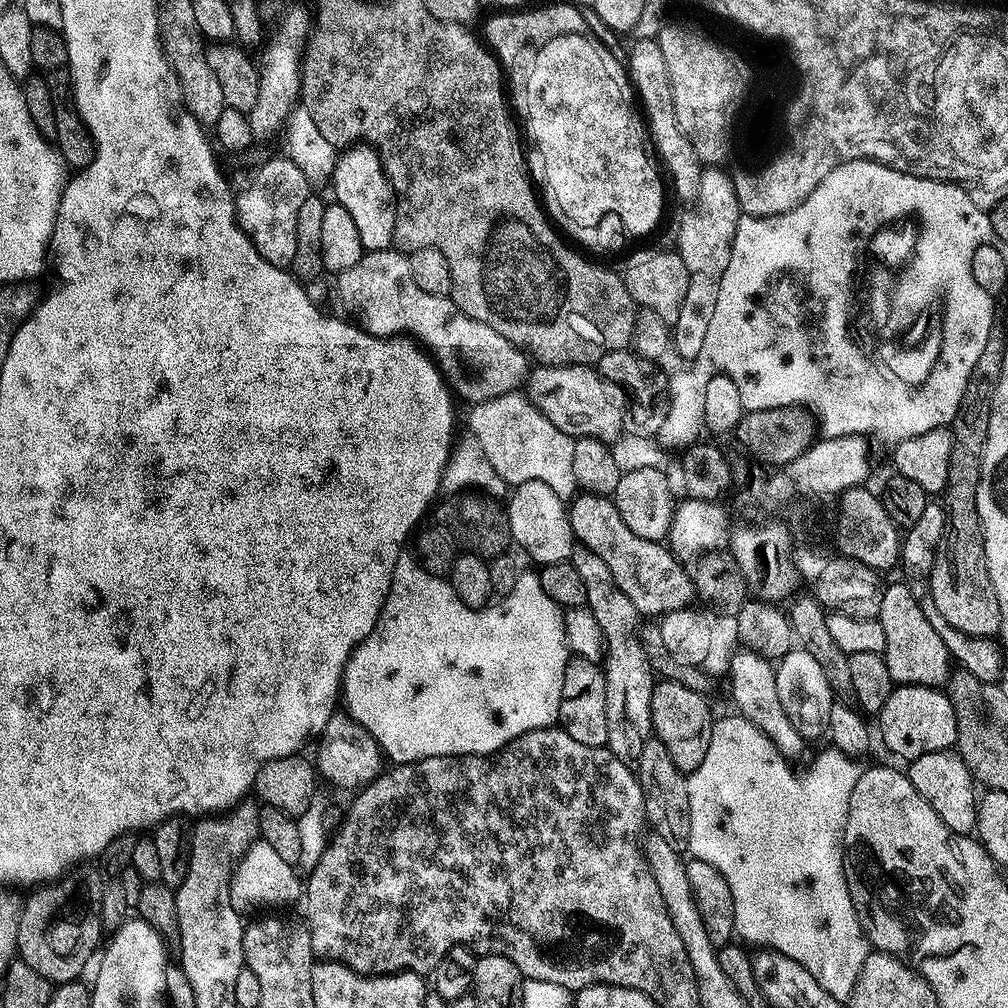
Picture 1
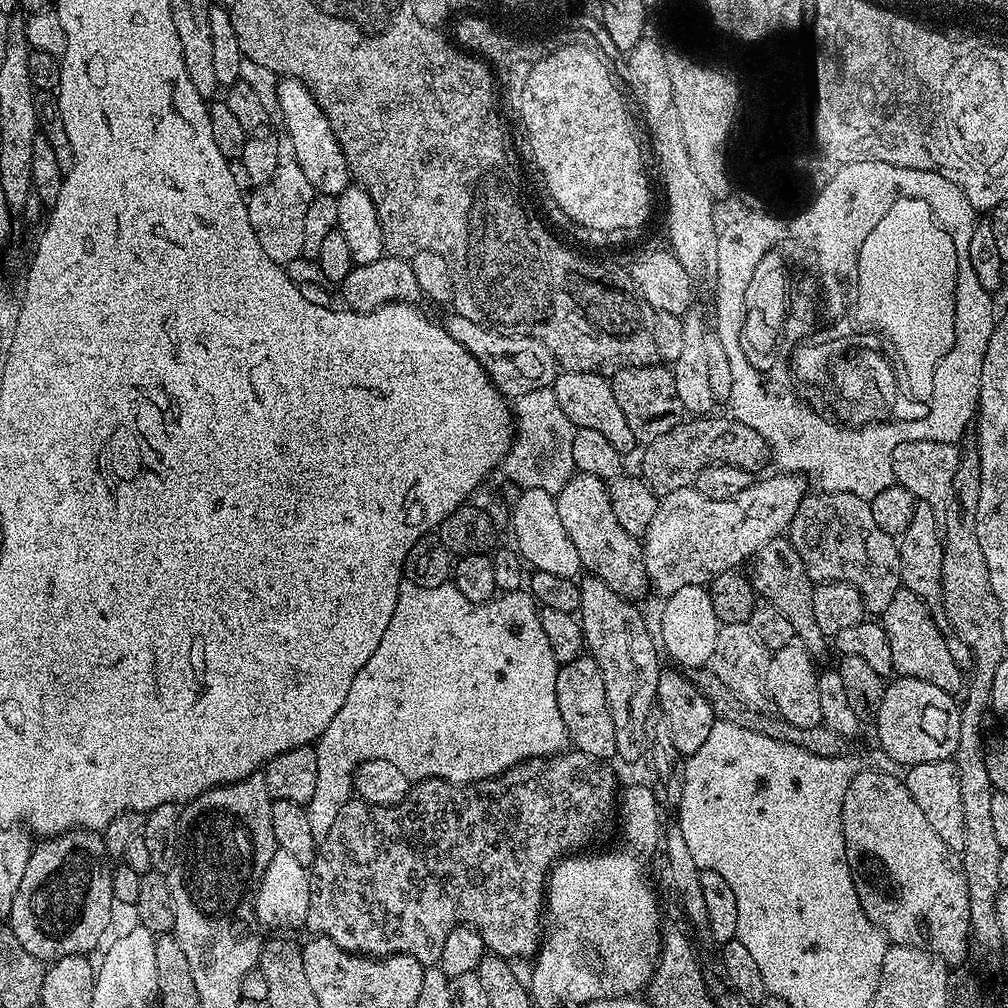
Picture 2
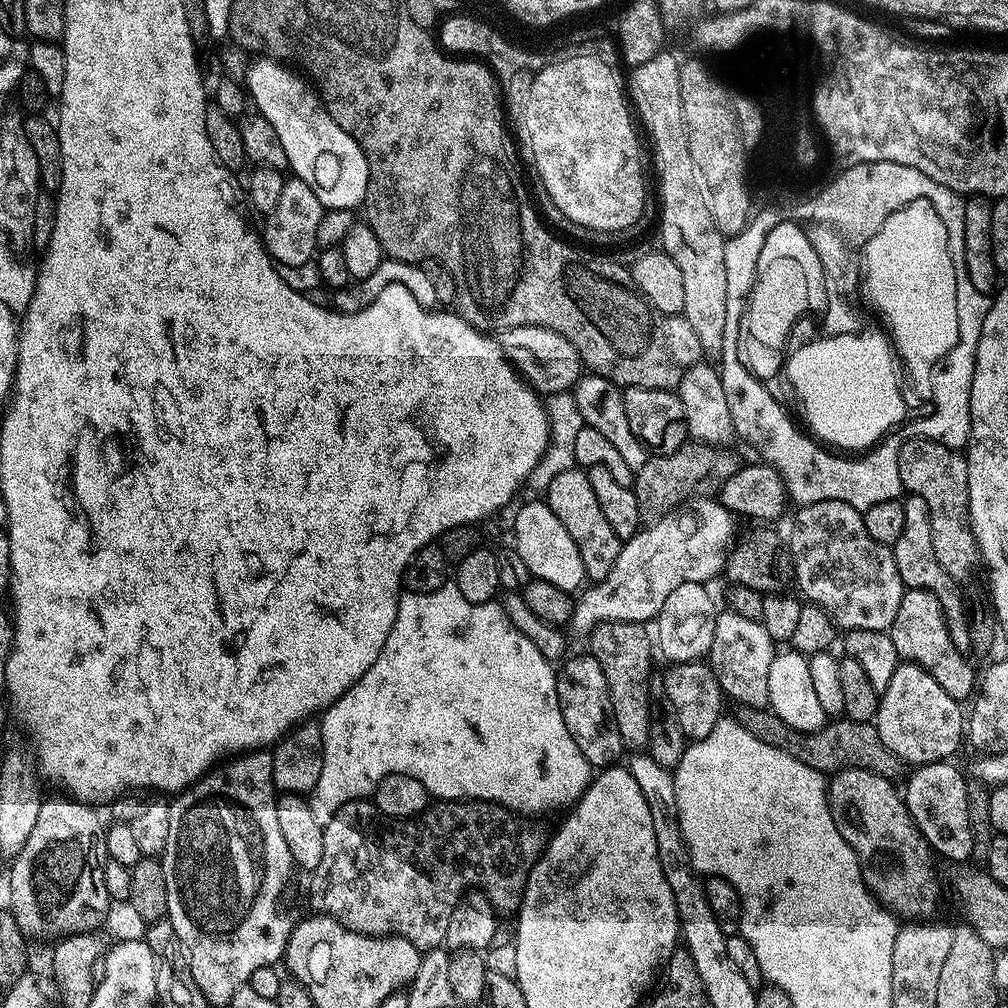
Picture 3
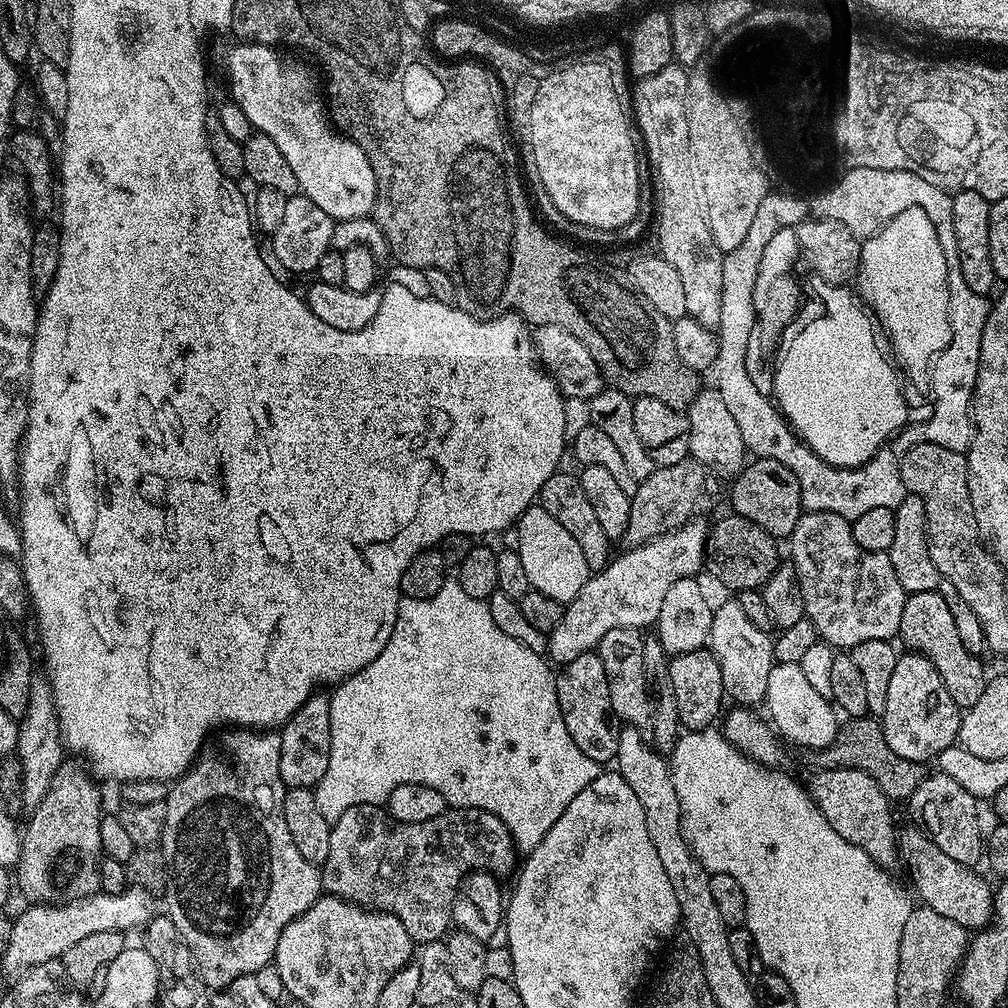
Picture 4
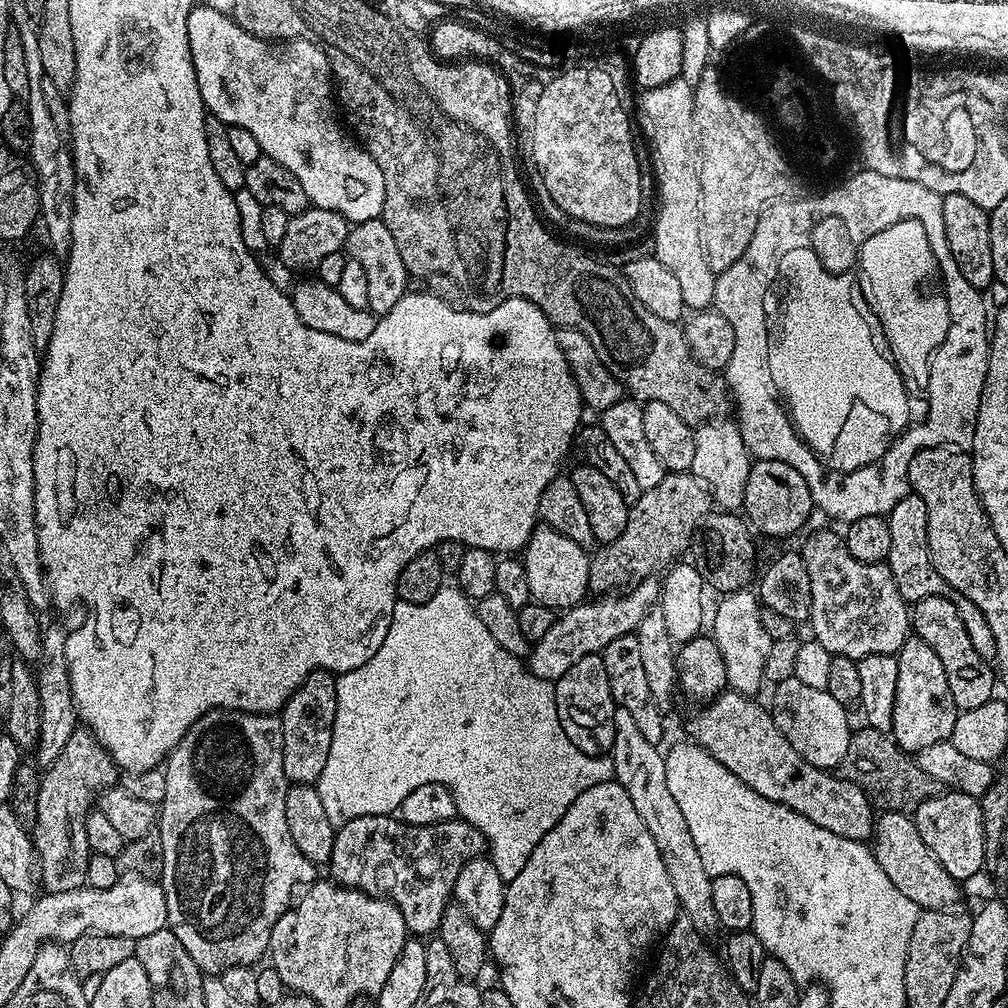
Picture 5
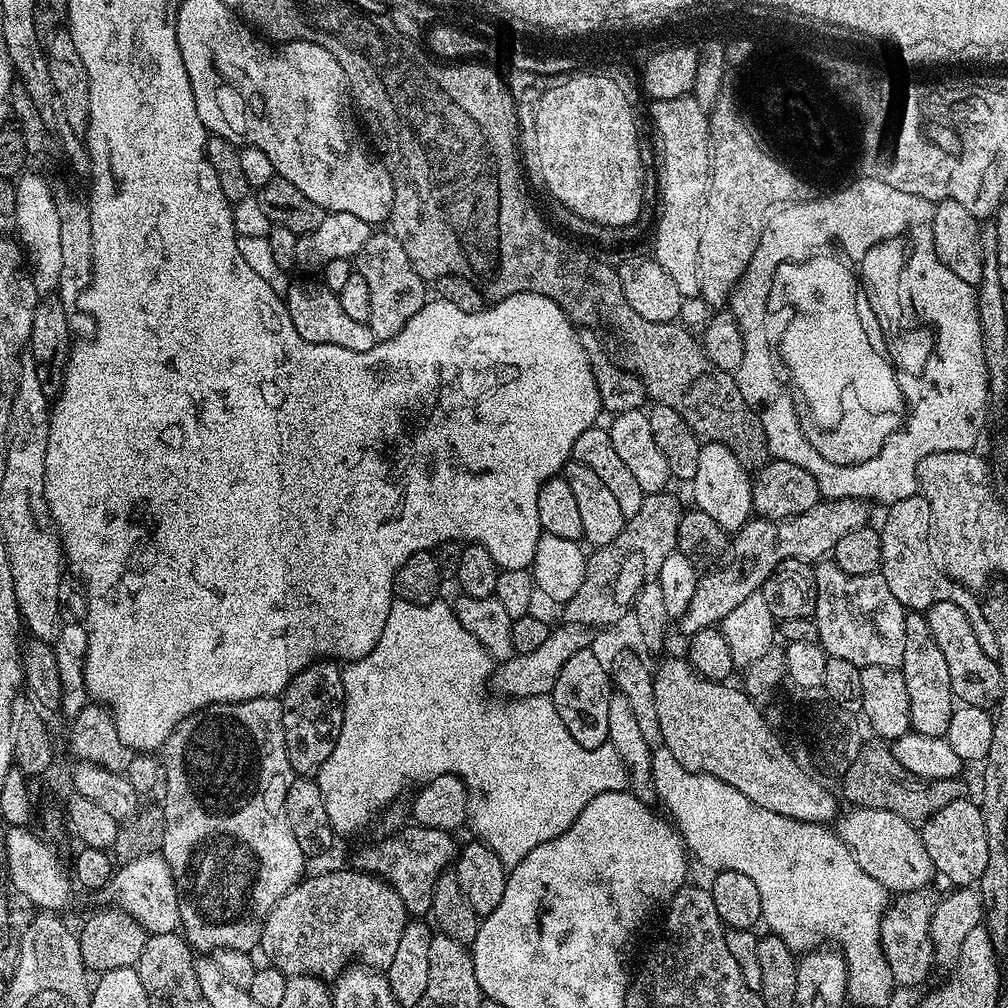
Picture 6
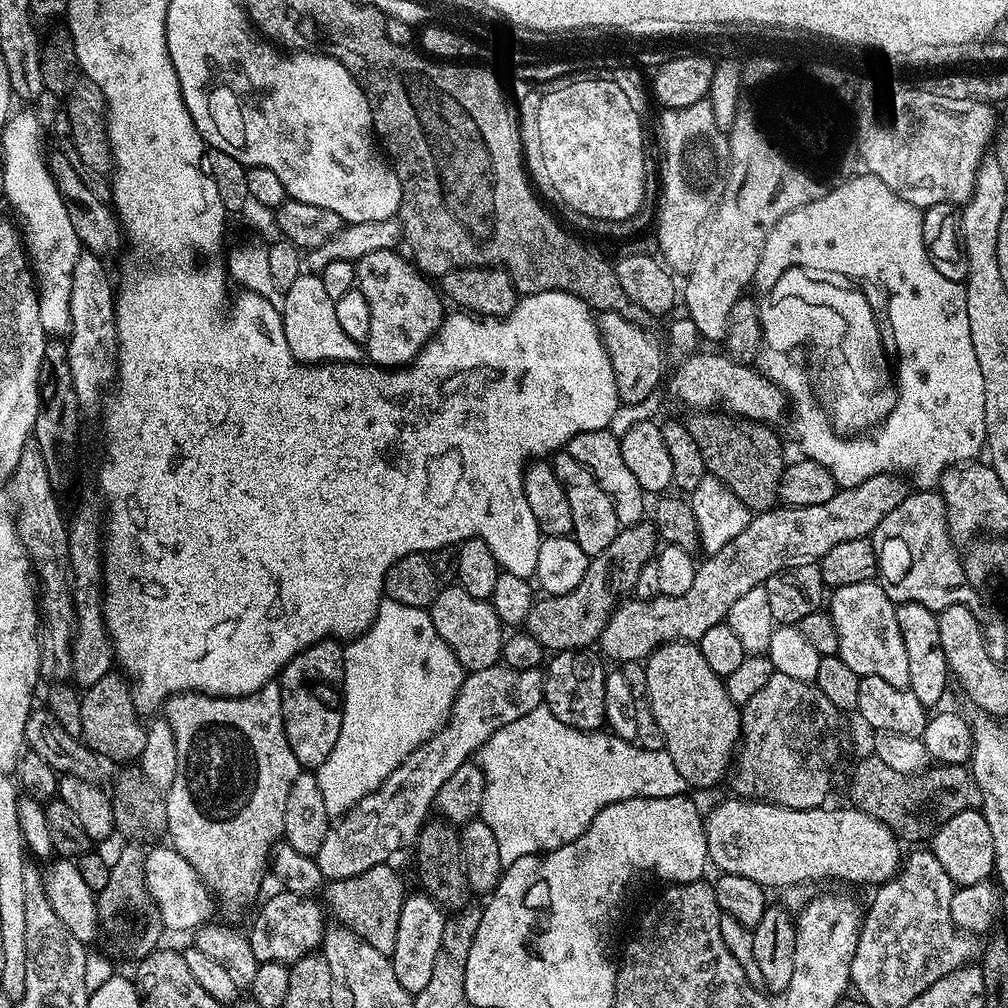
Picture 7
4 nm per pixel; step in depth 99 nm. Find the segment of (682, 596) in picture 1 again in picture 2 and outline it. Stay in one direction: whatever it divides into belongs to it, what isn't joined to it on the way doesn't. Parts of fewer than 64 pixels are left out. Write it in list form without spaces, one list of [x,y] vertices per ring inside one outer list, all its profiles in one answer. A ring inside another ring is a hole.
[[[576,472],[555,497],[558,518],[562,518],[562,526],[566,534],[570,534],[570,542],[574,542],[574,550],[578,550],[581,569],[585,573],[602,578],[602,582],[606,582],[606,586],[610,586],[610,590],[614,590],[620,596],[633,602],[639,601],[639,596],[650,588],[644,565],[644,550],[641,541],[637,537],[626,534],[618,518],[614,518],[614,506],[610,506],[608,497],[608,484],[585,472]]]

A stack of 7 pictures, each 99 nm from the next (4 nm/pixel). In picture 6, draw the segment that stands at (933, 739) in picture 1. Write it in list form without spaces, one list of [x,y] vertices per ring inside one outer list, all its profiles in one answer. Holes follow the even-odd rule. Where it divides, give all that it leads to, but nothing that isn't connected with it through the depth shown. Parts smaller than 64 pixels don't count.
[[[909,611],[904,621],[906,622],[906,650],[902,650],[899,670],[906,678],[906,694],[910,694],[908,723],[911,731],[919,736],[944,736],[954,711],[950,666],[946,666],[946,657],[943,656],[942,650],[938,650],[938,642],[934,642],[934,634],[930,634],[928,618],[923,611]]]

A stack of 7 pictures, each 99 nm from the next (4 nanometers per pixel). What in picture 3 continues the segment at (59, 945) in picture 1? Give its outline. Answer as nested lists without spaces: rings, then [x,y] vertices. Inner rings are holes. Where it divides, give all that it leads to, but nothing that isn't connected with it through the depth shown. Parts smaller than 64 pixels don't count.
[[[71,798],[64,800],[45,799],[38,810],[38,822],[26,846],[11,861],[12,873],[8,884],[12,887],[10,909],[25,937],[37,936],[40,940],[59,941],[62,937],[77,936],[83,932],[96,932],[107,918],[109,898],[106,894],[104,863],[108,861],[106,850],[106,824],[100,821],[95,807]]]

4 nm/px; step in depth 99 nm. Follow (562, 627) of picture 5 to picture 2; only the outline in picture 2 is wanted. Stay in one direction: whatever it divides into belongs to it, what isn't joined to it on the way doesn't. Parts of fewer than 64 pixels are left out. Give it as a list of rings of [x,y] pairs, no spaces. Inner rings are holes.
[[[799,474],[775,475],[768,476],[765,480],[753,479],[752,484],[746,486],[746,490],[742,490],[742,494],[734,494],[734,498],[725,500],[706,498],[706,494],[699,492],[695,486],[679,488],[659,497],[660,505],[654,514],[654,522],[650,522],[648,533],[642,538],[642,547],[648,583],[654,592],[656,588],[660,598],[674,594],[674,590],[682,586],[711,585],[713,578],[718,574],[739,569],[752,559],[759,548],[766,546],[770,538],[781,535],[787,529],[806,495],[806,480]]]

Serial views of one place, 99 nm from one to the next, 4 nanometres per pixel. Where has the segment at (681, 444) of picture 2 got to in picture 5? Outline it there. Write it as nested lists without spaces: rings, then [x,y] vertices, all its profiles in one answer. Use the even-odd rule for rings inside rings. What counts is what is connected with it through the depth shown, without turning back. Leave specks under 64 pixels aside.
[[[691,471],[667,473],[662,482],[658,482],[658,486],[643,489],[638,502],[629,507],[626,530],[622,530],[622,534],[614,542],[595,549],[596,556],[594,552],[588,565],[591,591],[596,594],[608,594],[613,590],[623,589],[633,583],[632,575],[635,572],[637,577],[644,578],[655,573],[652,571],[659,564],[667,565],[676,558],[671,556],[678,555],[683,548],[685,551],[691,545],[700,525],[713,508],[708,489]]]

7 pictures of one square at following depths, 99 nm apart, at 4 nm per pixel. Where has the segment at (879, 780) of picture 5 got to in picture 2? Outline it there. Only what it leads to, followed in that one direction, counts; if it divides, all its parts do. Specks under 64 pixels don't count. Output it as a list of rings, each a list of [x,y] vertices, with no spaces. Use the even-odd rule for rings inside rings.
[[[712,667],[689,668],[686,675],[690,682],[694,682],[694,686],[698,686],[700,693],[712,703],[712,713],[715,714],[717,720],[734,722],[734,726],[742,726],[742,730],[754,730],[758,734],[766,734],[778,742],[786,742],[790,746],[810,750],[810,754],[818,754],[819,756],[845,755],[845,737],[834,734],[834,730],[825,728],[823,724],[813,728],[803,728],[786,722],[779,714],[759,712],[754,706],[742,702],[742,698],[738,698],[738,694],[734,694],[734,690],[730,690],[730,686],[726,686],[726,682],[722,682],[722,678],[718,678],[718,674],[714,674]]]

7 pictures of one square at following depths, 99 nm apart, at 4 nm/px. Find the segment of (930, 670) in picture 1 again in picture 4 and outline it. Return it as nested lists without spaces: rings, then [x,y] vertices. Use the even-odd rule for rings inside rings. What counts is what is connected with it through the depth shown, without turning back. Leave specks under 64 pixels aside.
[[[913,592],[904,601],[904,609],[902,610],[902,622],[898,633],[899,639],[904,639],[911,651],[918,652],[920,655],[932,663],[934,670],[938,670],[938,674],[942,678],[942,682],[946,686],[946,690],[950,694],[950,698],[954,698],[954,702],[961,710],[967,710],[970,706],[974,706],[974,702],[978,702],[978,698],[982,698],[982,690],[986,683],[986,675],[984,676],[984,668],[981,657],[970,654],[970,650],[966,650],[966,646],[962,646],[962,638],[958,634],[958,626],[954,623],[954,614],[950,614],[950,606],[946,606],[946,598],[942,598],[942,594],[937,592]]]

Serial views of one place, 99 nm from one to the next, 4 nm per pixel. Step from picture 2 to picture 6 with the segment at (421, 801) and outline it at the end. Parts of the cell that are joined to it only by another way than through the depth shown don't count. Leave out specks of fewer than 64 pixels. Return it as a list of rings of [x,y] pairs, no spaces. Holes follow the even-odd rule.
[[[411,826],[388,836],[380,845],[368,844],[352,856],[351,867],[367,872],[369,876],[379,876],[402,898],[409,917],[424,918],[432,911],[434,886],[438,878],[455,861],[458,855],[456,836],[446,830]]]

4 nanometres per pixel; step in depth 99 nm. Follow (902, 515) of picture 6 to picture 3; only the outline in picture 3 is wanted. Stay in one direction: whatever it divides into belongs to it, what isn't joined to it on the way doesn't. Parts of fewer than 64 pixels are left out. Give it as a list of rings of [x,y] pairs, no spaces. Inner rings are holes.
[[[911,494],[903,497],[902,503],[906,510],[906,523],[902,526],[902,535],[898,537],[898,542],[891,545],[892,553],[896,559],[898,566],[898,574],[902,578],[905,589],[909,588],[925,588],[930,594],[934,594],[934,598],[938,598],[938,606],[942,606],[942,614],[946,622],[946,630],[950,630],[950,642],[954,642],[954,650],[968,654],[972,652],[972,643],[970,642],[970,630],[968,629],[969,615],[964,612],[964,602],[960,598],[957,581],[950,578],[950,574],[946,574],[946,570],[942,570],[942,566],[938,566],[938,558],[934,558],[934,541],[931,540],[932,523],[930,522],[930,510],[926,506],[925,500],[913,496]]]

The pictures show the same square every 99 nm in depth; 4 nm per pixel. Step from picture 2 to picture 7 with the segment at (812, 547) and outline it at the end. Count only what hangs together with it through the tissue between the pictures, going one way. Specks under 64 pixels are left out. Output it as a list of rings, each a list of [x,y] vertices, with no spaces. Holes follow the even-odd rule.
[[[870,579],[831,589],[826,611],[834,622],[838,654],[842,662],[846,662],[850,670],[854,670],[854,674],[883,678],[885,682],[890,682],[890,686],[908,688],[910,661],[906,658],[902,630],[898,630],[896,605],[879,582]]]

